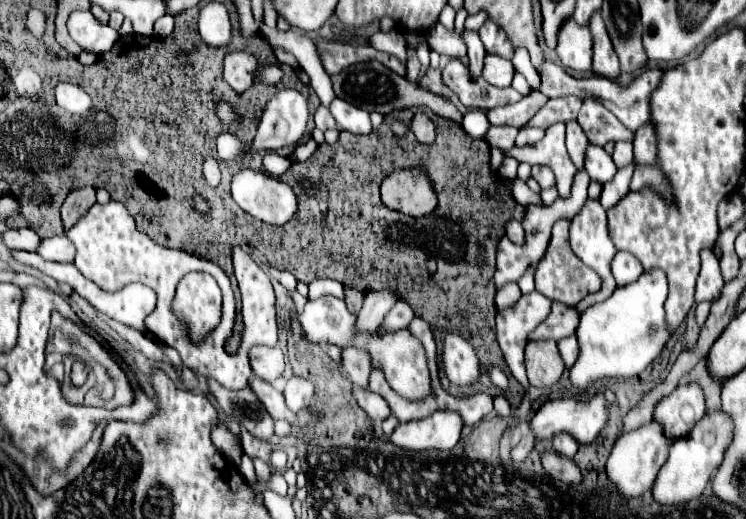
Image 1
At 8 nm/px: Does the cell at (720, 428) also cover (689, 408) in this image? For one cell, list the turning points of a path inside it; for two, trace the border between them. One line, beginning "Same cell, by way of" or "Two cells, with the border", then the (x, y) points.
Two cells, with the border (670, 443), (687, 435), (696, 426), (696, 423), (699, 423), (700, 419), (707, 414)

